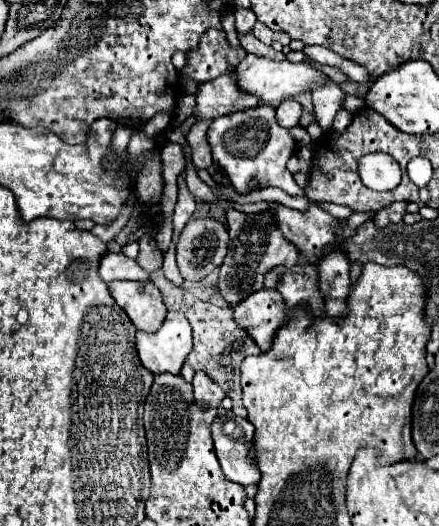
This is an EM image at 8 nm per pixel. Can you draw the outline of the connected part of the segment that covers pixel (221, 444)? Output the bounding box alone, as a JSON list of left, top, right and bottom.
[211,412,261,486]

